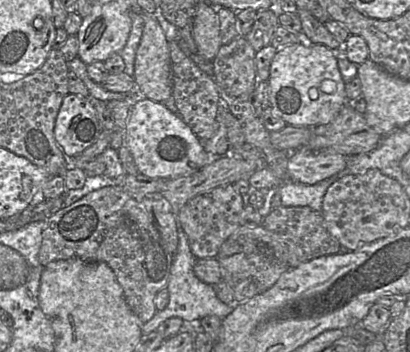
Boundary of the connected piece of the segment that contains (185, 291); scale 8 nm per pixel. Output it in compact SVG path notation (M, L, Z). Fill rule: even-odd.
M177 227L177 232L178 248L175 255L173 256L169 279L166 284L166 288L169 293L169 301L166 308L161 311L157 311L149 321L142 325L143 335L149 334L152 331L156 331L162 322L172 317L181 318L184 322L193 322L200 321L205 316L215 315L223 320L233 311L235 307L235 305L223 303L217 297L213 286L204 283L195 275L194 264L196 258L191 252L188 239L182 227Z

